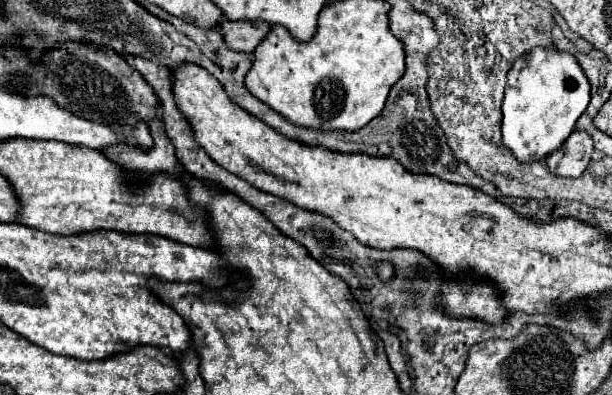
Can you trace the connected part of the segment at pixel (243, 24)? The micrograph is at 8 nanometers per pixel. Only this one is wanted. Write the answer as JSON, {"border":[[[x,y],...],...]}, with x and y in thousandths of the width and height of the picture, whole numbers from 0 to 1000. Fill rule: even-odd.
{"border":[[[364,48],[361,63],[361,89],[381,129],[400,129],[413,134],[417,119],[436,94],[443,58],[436,53],[374,53]]]}

